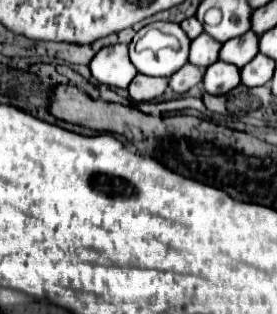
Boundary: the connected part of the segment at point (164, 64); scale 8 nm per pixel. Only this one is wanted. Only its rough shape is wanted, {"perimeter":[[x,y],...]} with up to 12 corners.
{"perimeter":[[153,23],[161,33],[175,35],[179,51],[167,49],[153,57],[133,51],[139,73],[171,77],[187,63],[189,37],[177,23]]}

